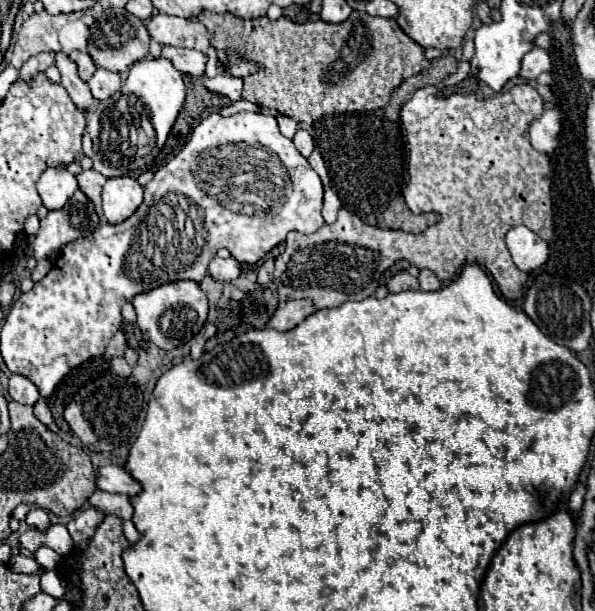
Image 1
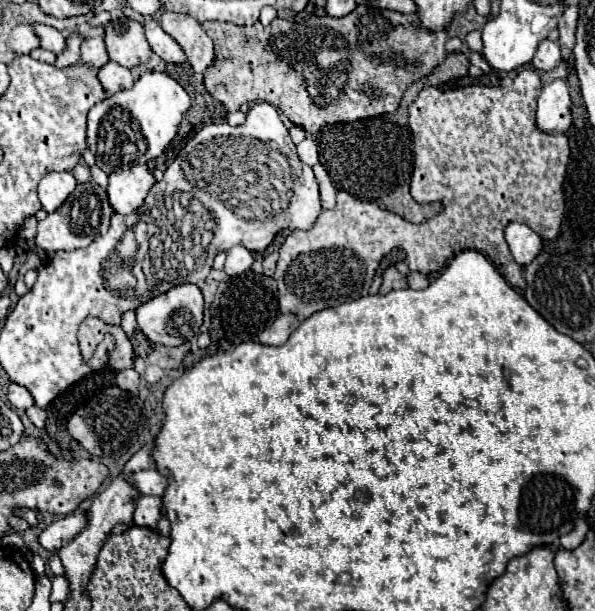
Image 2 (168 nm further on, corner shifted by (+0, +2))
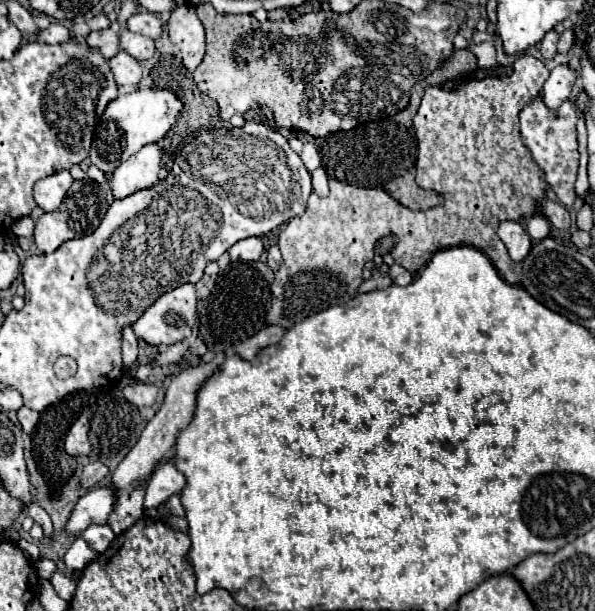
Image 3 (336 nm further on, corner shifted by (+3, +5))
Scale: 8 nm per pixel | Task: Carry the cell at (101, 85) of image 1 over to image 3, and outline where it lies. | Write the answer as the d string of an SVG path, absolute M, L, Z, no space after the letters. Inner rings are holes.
M119 51L113 59L109 59L111 71L115 75L115 81L119 87L127 89L127 87L137 87L141 81L141 63L135 61L135 57L131 57L129 53Z

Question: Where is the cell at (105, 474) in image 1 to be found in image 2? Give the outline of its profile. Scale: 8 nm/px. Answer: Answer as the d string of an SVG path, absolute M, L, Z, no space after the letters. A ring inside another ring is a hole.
M154 468L140 470L140 472L130 472L126 480L138 488L140 494L144 496L162 496L166 490L166 478L160 476Z

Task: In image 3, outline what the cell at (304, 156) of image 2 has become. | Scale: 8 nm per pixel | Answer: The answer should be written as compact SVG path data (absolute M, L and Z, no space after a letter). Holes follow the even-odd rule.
M305 143L303 151L301 151L301 159L303 159L307 171L313 171L313 169L317 169L321 165L321 155L317 153L313 143Z

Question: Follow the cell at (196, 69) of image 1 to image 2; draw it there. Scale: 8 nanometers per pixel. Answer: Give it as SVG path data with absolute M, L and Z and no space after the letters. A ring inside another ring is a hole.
M150 20L144 24L146 30L146 40L150 44L150 48L168 64L184 64L186 62L186 54L182 52L180 44L170 38L156 20Z

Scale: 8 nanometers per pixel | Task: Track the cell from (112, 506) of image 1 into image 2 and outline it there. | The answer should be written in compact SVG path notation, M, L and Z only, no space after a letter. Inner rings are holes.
M138 496L134 500L134 522L136 526L144 528L156 528L156 522L160 520L160 498L158 496Z

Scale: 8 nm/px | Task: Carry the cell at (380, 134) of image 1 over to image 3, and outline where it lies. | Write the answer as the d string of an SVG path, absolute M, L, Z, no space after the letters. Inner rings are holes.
M457 49L451 59L447 59L439 69L435 69L435 73L431 73L431 77L427 77L425 81L417 83L411 91L411 103L407 105L407 109L399 111L395 117L391 117L387 123L367 123L367 125L357 125L351 131L339 131L333 133L325 139L315 139L315 145L321 153L323 159L323 169L327 171L327 175L331 179L343 181L343 183L351 183L357 187L383 187L395 201L399 201L401 205L409 207L409 209L431 209L435 205L443 203L443 197L437 195L435 191L427 191L421 189L415 183L415 159L417 159L417 141L415 141L415 133L413 133L413 117L419 109L421 97L425 87L429 85L443 85L445 81L451 81L455 77L467 75L471 71L479 69L477 57L469 51L469 49ZM383 127L383 129L381 129ZM381 131L383 131L383 143L379 145L381 139Z

